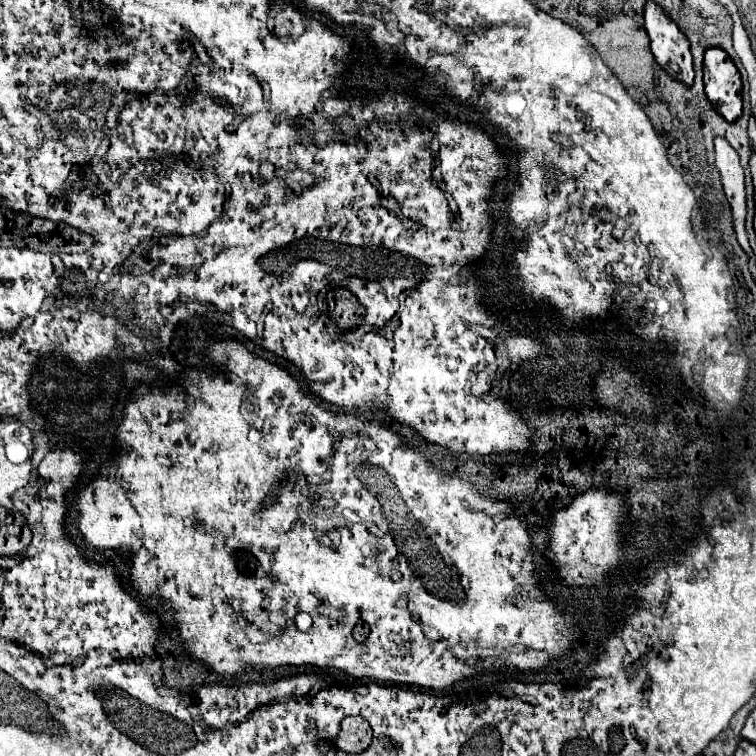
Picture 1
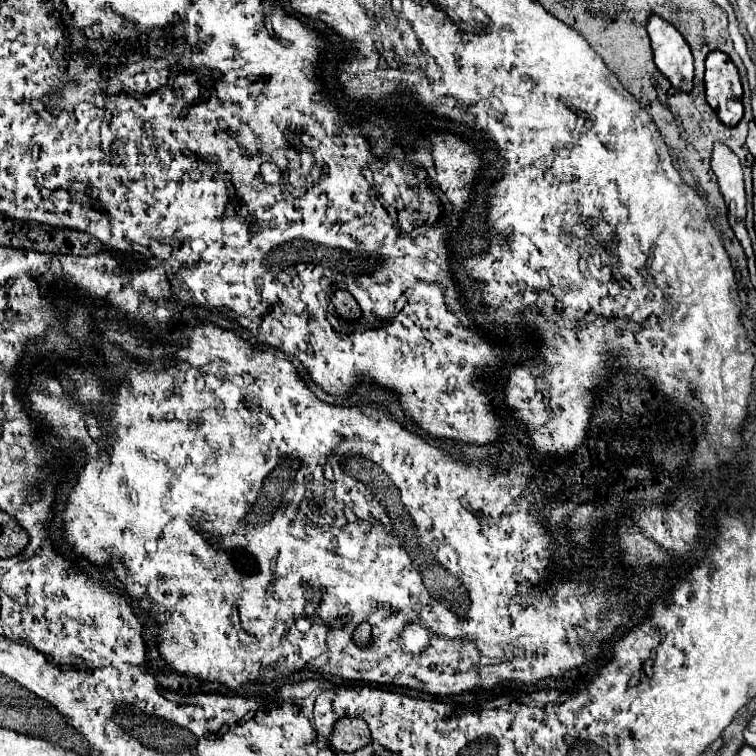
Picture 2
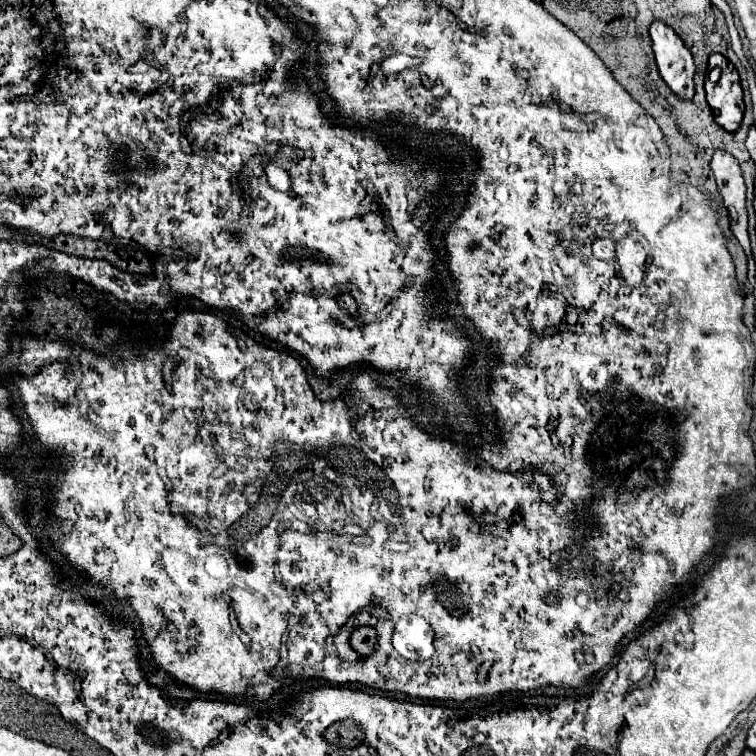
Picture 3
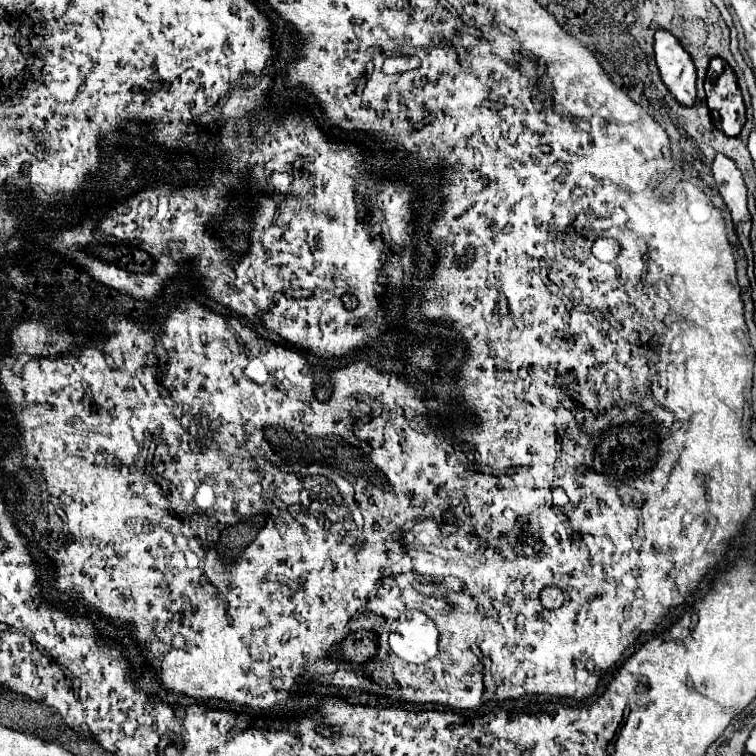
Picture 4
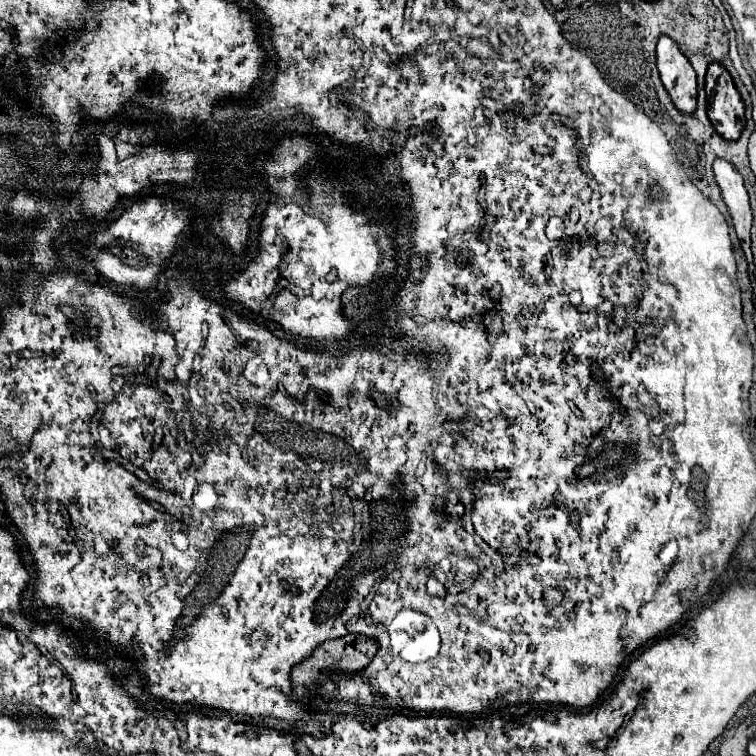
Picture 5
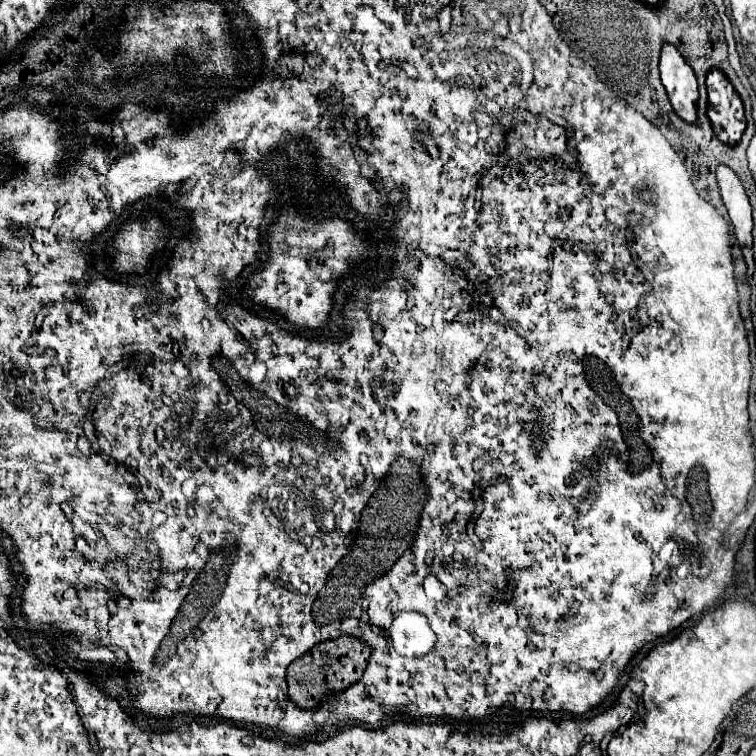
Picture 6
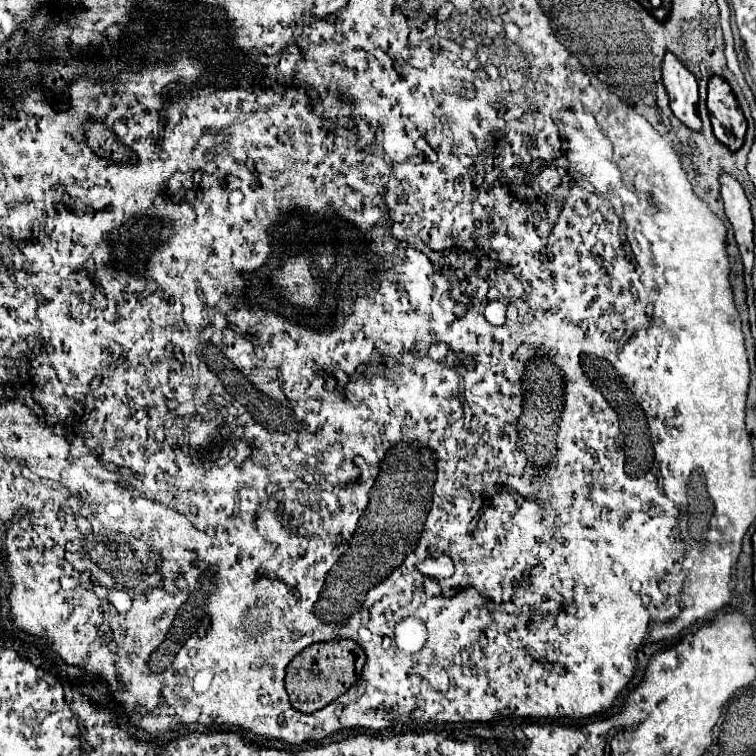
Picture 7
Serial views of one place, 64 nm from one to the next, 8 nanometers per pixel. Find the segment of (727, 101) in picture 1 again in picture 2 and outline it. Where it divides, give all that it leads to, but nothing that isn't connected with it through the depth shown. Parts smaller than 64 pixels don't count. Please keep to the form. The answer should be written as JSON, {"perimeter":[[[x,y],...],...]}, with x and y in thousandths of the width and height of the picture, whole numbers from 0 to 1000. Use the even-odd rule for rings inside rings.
{"perimeter":[[[939,69],[934,77],[934,132],[960,167],[981,156],[981,111],[971,82],[958,69]]]}

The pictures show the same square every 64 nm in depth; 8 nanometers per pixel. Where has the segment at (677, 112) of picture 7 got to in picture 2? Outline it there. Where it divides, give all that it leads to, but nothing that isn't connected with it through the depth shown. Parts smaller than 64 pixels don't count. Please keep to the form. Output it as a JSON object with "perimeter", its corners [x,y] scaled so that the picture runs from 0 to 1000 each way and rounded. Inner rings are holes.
{"perimeter":[[[860,19],[854,40],[862,56],[865,82],[870,93],[889,108],[892,116],[913,122],[918,87],[915,87],[915,71],[905,48],[899,48],[899,42],[889,32],[884,32],[878,24],[868,19]]]}

